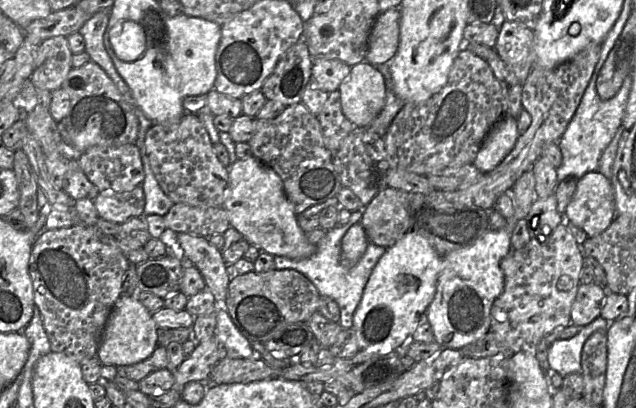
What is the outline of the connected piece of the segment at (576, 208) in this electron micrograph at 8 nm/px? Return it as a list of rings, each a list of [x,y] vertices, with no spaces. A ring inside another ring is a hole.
[[[597,171],[582,176],[563,215],[565,222],[582,229],[588,237],[601,234],[617,215],[611,181]]]

